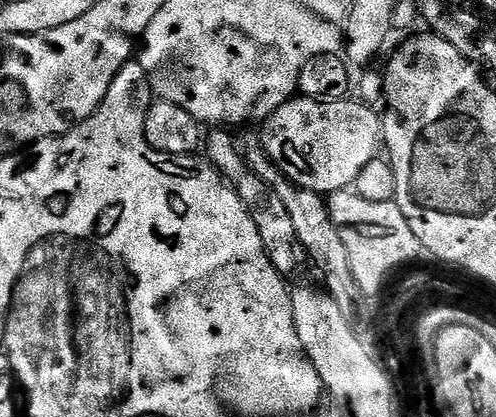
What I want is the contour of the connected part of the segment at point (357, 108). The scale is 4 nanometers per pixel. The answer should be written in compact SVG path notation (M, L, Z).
M289 98L260 126L264 152L300 188L329 196L355 185L361 169L383 149L382 118L362 102Z

